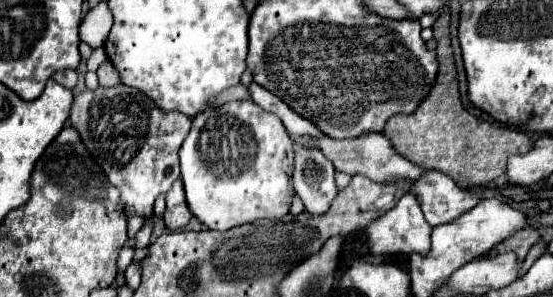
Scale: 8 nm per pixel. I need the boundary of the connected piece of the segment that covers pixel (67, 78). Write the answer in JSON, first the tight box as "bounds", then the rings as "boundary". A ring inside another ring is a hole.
{"bounds":[53,70,77,90],"boundary":[[[61,70],[61,72],[55,72],[55,74],[53,74],[53,80],[71,90],[71,88],[75,88],[75,84],[77,84],[77,72],[75,72],[75,70]]]}

